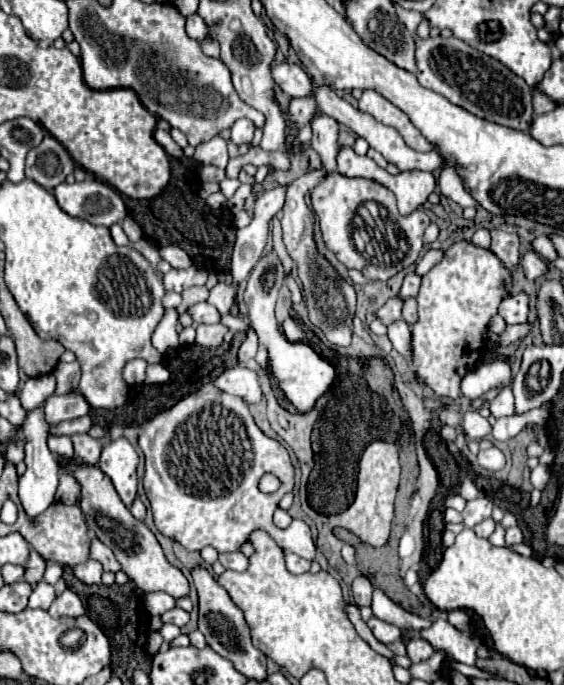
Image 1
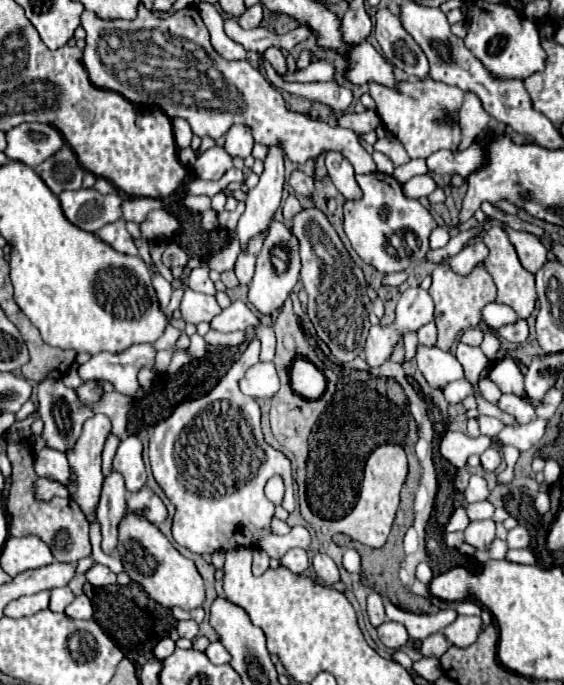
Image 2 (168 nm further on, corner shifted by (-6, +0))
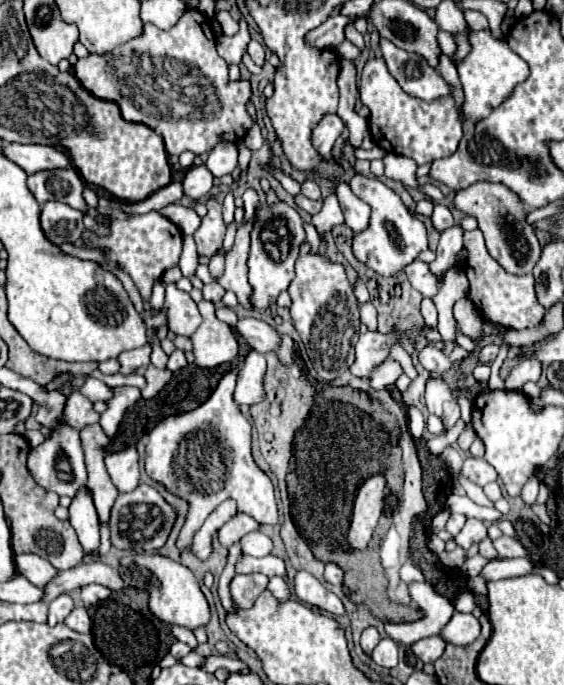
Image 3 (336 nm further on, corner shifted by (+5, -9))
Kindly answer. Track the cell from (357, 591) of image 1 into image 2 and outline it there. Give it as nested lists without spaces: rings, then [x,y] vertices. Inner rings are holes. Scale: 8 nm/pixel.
[[[370,591],[370,595],[368,595],[368,617],[370,617],[370,623],[374,629],[378,629],[380,623],[386,621],[382,597],[376,591]]]

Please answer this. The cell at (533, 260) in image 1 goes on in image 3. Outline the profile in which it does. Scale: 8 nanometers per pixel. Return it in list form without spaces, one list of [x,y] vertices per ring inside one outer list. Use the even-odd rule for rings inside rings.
[[[481,182],[481,184],[473,184],[465,190],[459,190],[455,196],[455,208],[477,218],[479,230],[485,236],[489,254],[509,274],[525,276],[533,270],[533,266],[537,264],[537,260],[541,256],[541,246],[539,246],[539,240],[537,240],[533,228],[525,222],[527,210],[523,208],[523,202],[517,198],[517,194],[513,194],[503,184]]]

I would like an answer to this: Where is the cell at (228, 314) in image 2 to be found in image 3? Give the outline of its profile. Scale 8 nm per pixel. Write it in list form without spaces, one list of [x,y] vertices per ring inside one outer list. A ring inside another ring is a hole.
[[[239,318],[233,328],[247,340],[247,344],[253,350],[257,350],[261,354],[265,354],[265,352],[269,352],[269,350],[279,346],[279,336],[277,336],[275,328],[271,328],[263,320],[257,320],[257,318]]]

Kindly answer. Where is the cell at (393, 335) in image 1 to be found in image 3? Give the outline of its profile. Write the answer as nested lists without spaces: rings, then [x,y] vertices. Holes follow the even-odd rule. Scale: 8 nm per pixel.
[[[435,374],[429,376],[427,388],[425,388],[425,402],[429,412],[443,418],[445,428],[451,428],[461,416],[457,398],[453,396],[453,390],[441,376],[435,376]]]

